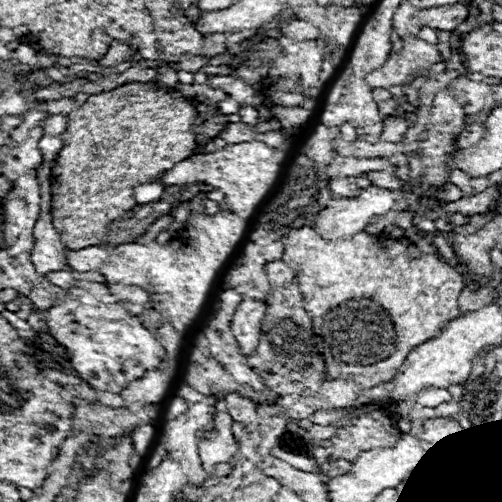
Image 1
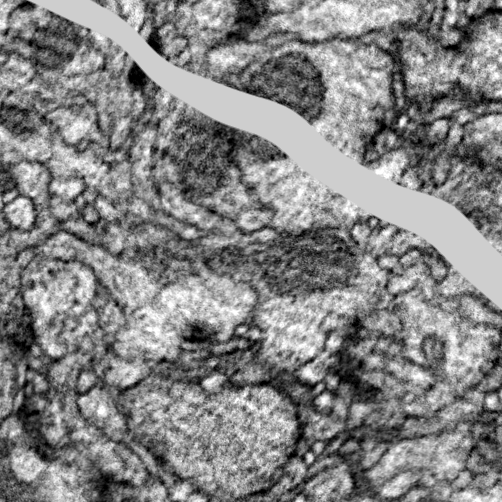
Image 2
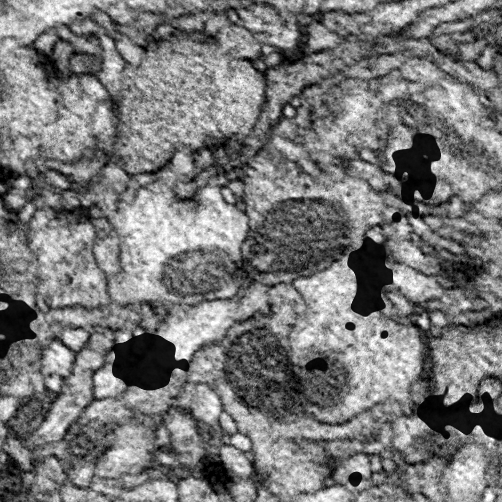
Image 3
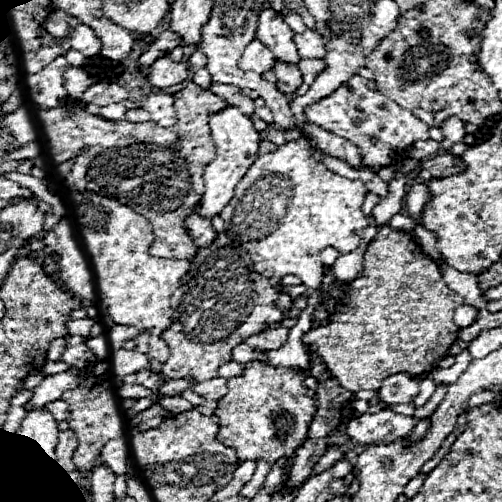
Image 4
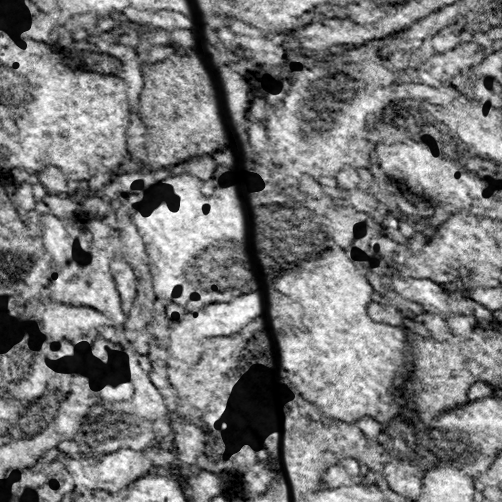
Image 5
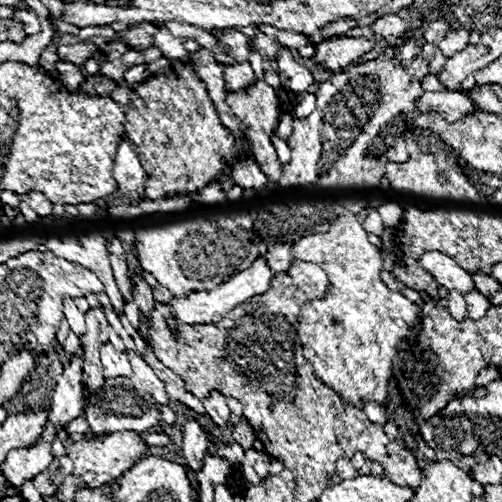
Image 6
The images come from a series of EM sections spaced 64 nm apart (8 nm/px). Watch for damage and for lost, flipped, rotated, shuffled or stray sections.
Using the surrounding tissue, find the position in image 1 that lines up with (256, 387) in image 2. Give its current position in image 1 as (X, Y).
(178, 159)

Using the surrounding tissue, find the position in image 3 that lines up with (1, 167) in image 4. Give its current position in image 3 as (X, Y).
(396, 492)

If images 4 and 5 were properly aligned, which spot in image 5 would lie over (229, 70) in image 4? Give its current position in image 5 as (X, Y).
(143, 393)

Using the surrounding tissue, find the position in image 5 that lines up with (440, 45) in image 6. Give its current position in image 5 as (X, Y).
(430, 42)

